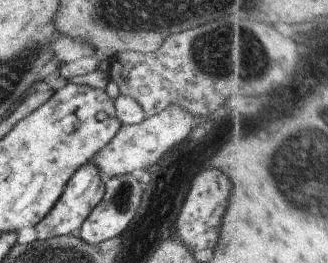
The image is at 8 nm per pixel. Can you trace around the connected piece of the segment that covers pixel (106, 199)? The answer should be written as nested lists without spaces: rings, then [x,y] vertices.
[[[131,174],[111,177],[103,184],[105,190],[102,199],[91,209],[78,231],[75,232],[82,241],[95,246],[102,245],[103,241],[120,235],[130,225],[132,217],[139,209],[140,195],[144,191],[140,188],[138,180]]]

